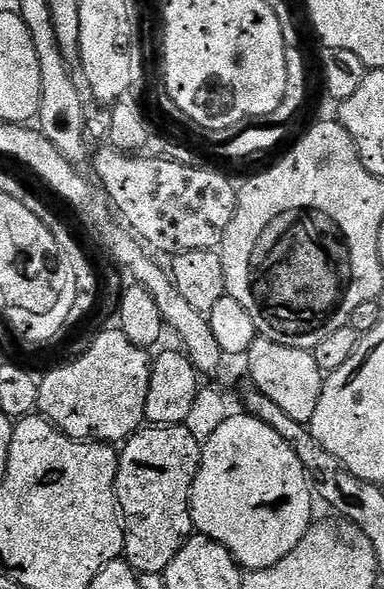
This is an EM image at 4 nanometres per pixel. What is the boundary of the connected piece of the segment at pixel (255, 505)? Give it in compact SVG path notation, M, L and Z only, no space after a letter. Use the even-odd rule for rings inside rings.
M239 413L228 417L228 421L202 444L198 475L190 488L190 522L197 534L206 535L228 548L239 567L247 572L268 569L276 565L276 561L284 561L284 557L300 545L315 518L314 503L311 476L292 445L255 415Z

